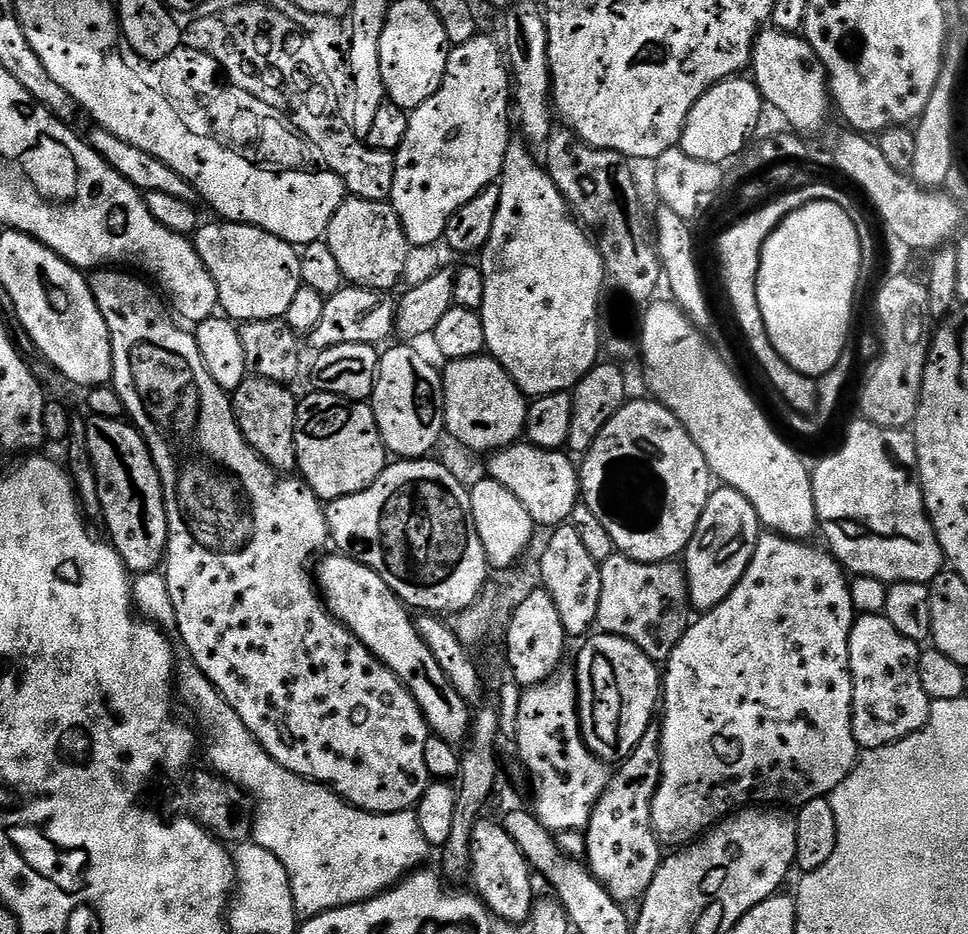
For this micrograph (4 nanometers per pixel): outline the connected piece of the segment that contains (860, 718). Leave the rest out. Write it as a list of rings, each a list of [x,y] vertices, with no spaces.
[[[882,614],[857,615],[848,643],[852,671],[852,733],[861,749],[884,748],[898,742],[928,721],[930,701],[918,678],[921,649],[890,626]]]

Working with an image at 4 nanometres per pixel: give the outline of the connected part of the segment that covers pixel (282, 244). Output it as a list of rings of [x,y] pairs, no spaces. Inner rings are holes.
[[[201,223],[194,243],[218,290],[219,311],[233,322],[278,320],[290,310],[303,285],[301,253],[297,245],[252,224]]]

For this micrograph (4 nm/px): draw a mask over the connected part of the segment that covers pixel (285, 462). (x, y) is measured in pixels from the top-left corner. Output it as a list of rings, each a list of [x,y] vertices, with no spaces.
[[[249,376],[231,393],[232,413],[242,438],[274,471],[292,474],[297,471],[296,463],[296,405],[298,396],[287,384],[270,382],[266,378]]]

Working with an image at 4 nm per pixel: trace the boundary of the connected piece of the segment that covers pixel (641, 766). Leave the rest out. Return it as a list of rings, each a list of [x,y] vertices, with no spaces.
[[[649,730],[638,747],[617,767],[620,769],[609,779],[608,787],[592,808],[592,817],[584,832],[584,851],[588,871],[614,899],[621,902],[639,901],[643,897],[648,891],[650,882],[654,882],[654,874],[662,859],[662,845],[656,839],[656,833],[652,831],[652,795],[659,779],[659,755],[660,733]]]

